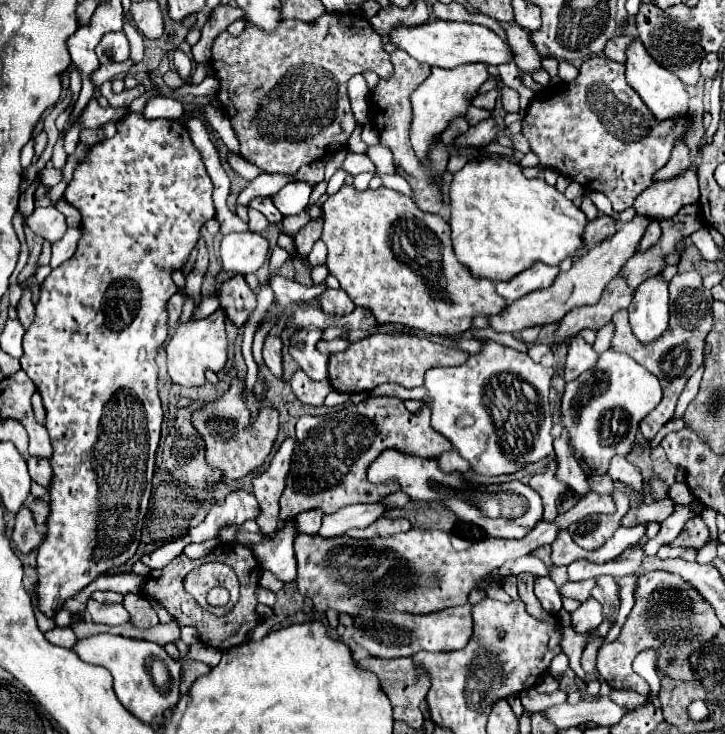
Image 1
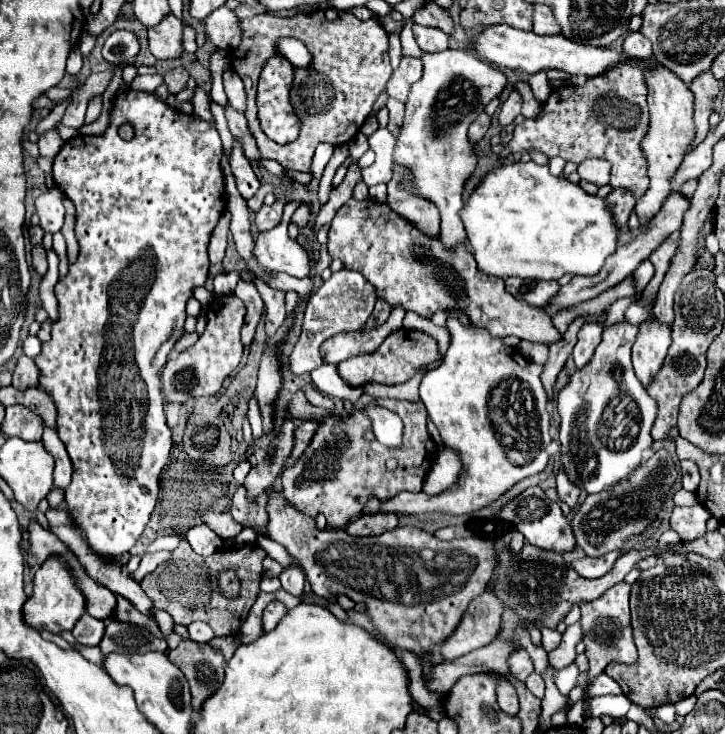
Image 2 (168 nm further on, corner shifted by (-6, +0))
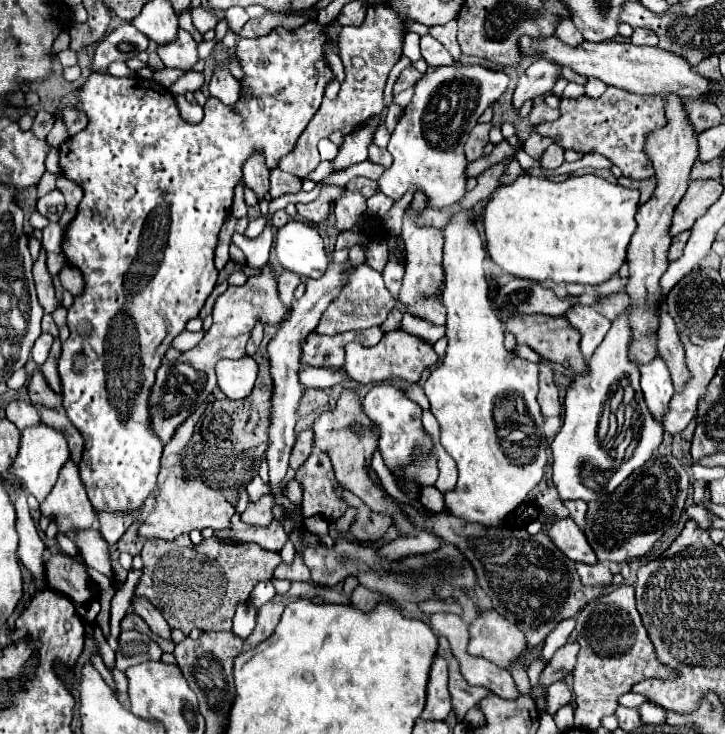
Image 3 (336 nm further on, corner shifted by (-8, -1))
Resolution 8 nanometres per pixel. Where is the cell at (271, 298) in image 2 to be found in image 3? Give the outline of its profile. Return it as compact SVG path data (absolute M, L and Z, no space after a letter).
M284 269L282 271L282 275L278 277L278 291L280 291L280 297L284 299L284 303L292 303L292 299L294 299L294 289L298 287L302 283L302 277L300 275L296 275L296 273L292 273L292 271L288 271L288 269Z

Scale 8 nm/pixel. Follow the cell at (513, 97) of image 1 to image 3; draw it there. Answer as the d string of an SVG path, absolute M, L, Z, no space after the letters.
M536 101L532 111L530 111L530 123L534 123L534 125L546 123L546 121L554 121L558 117L560 117L560 111L548 107L544 101Z

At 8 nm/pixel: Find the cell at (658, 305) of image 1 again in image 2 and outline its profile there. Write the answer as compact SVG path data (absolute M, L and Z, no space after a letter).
M650 318L648 322L640 324L640 332L632 348L632 362L644 386L648 386L650 378L654 378L654 374L662 366L662 358L666 356L668 346L672 342L670 332L670 326L656 322L656 318Z

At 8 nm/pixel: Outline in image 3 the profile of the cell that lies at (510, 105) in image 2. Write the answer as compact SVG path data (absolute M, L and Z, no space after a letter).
M550 59L534 61L518 79L518 87L514 91L514 107L520 109L526 99L534 99L550 93L560 77L560 71L562 67Z

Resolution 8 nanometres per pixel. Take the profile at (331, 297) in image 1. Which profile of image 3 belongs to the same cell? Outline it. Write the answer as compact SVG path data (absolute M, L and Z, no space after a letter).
M358 265L354 269L350 269L350 283L342 289L342 293L328 305L328 309L322 315L320 325L316 327L316 333L320 335L336 335L342 333L346 329L370 329L370 327L380 327L388 313L392 309L396 309L396 301L390 295L390 291L386 289L382 275L378 271L374 271L372 267Z

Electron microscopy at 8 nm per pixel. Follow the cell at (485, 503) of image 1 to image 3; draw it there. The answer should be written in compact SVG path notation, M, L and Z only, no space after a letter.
M556 519L554 523L550 523L548 527L548 535L552 535L552 541L556 545L560 545L560 549L576 563L586 563L586 565L594 565L598 563L592 547L588 545L584 533L576 527L576 523L572 523L572 519Z

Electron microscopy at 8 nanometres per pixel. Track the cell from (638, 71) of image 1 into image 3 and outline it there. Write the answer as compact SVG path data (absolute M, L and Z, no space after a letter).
M676 95L666 97L666 119L668 123L660 131L652 131L646 143L648 157L654 163L656 171L656 191L646 201L638 213L636 221L638 227L632 235L632 241L628 245L628 285L626 295L630 297L630 329L632 329L632 341L630 341L630 359L634 365L646 365L652 359L658 357L658 327L660 327L660 311L662 311L662 289L660 289L660 277L668 269L668 247L672 243L672 237L668 233L672 225L672 215L676 205L682 201L686 189L688 189L688 175L698 159L698 143L696 133L692 133L692 127L688 127L688 119L684 119L684 109L680 103L682 99L676 99Z

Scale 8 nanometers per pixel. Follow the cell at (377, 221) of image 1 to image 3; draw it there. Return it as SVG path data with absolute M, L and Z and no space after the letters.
M500 315L500 319L502 319L506 331L514 333L518 343L532 347L542 359L548 359L552 363L560 363L562 367L566 367L574 375L588 373L588 361L580 353L580 331L576 331L564 315L560 315L560 317L512 315L512 319L508 319L508 315Z

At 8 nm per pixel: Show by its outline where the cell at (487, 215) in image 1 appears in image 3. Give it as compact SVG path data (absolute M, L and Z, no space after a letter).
M520 175L514 183L510 185L500 185L486 209L484 209L484 233L486 233L486 243L488 243L488 251L492 255L492 261L506 273L514 275L514 277L524 277L524 279L532 279L532 281L546 281L546 279L552 279L556 283L580 283L580 285L598 285L598 283L604 283L608 281L612 275L616 275L620 271L620 267L624 265L626 261L626 247L630 243L630 237L636 229L636 211L638 211L638 201L640 201L640 191L638 189L628 189L628 187L622 187L618 183L608 183L606 179L602 177L596 177L596 175L582 175L582 177L568 177L566 181L560 181L560 183L554 183L554 181L548 181L544 177L528 177L528 175Z

